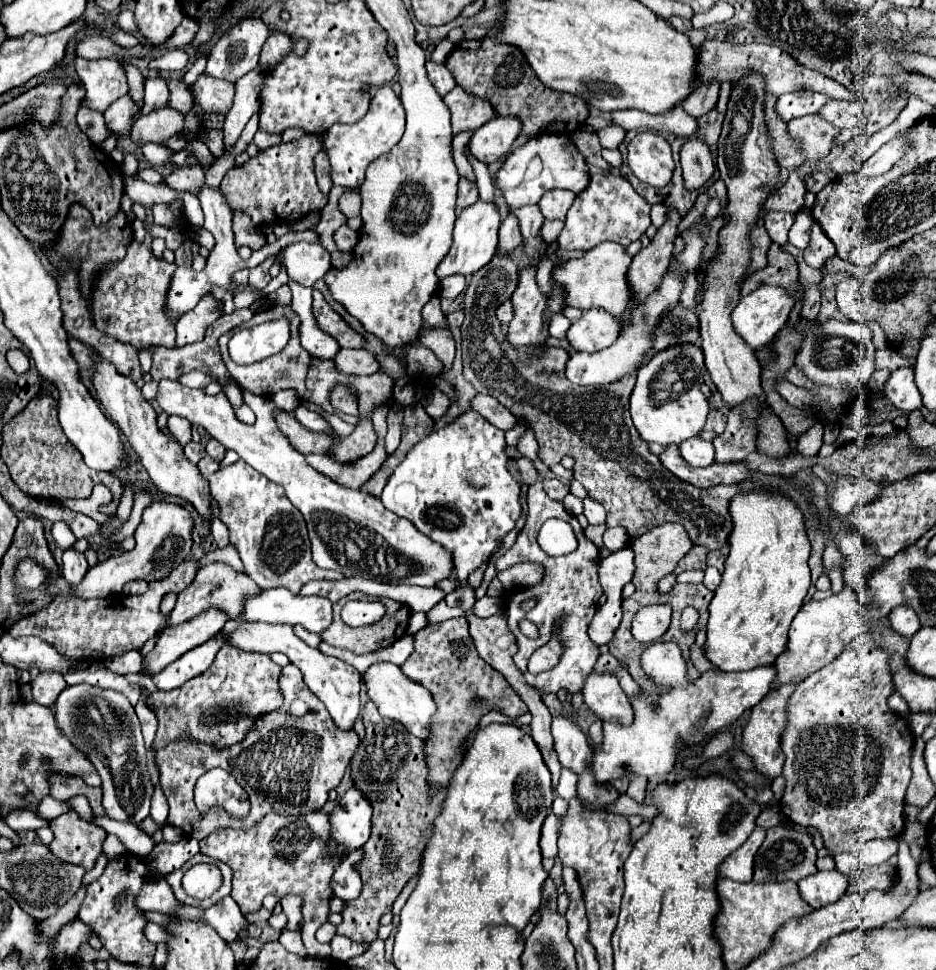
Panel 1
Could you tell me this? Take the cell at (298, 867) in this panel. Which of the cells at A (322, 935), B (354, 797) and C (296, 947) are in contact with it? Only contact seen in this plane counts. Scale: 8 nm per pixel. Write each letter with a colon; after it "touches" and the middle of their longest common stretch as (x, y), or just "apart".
A: touches (315, 935)
B: touches (327, 841)
C: touches (303, 944)

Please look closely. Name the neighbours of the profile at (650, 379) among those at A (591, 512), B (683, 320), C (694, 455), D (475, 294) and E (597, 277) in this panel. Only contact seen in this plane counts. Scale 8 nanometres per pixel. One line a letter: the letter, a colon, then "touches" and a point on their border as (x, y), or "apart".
A: apart
B: touches (675, 345)
C: touches (688, 439)
D: touches (630, 413)
E: apart

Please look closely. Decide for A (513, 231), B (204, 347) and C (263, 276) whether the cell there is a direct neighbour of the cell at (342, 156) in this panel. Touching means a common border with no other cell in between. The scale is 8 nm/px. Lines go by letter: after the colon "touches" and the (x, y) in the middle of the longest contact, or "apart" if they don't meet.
A: apart
B: apart
C: apart

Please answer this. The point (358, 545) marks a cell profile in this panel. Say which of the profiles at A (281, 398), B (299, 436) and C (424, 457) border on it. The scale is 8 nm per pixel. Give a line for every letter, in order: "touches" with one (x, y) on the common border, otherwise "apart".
A: touches (273, 403)
B: touches (285, 435)
C: touches (421, 532)

